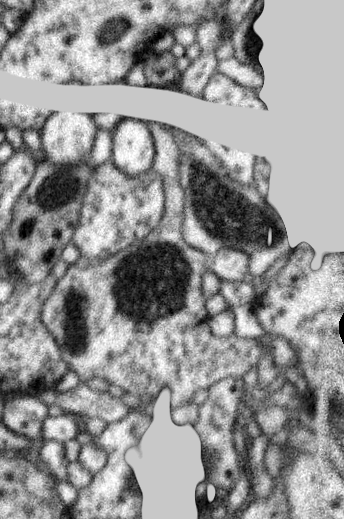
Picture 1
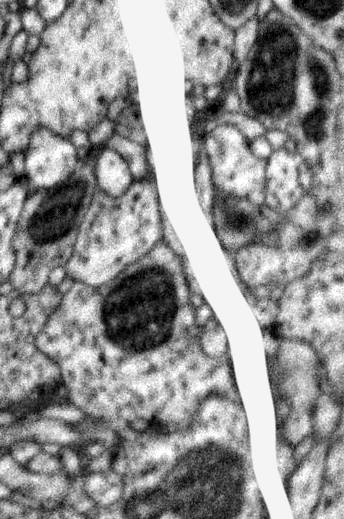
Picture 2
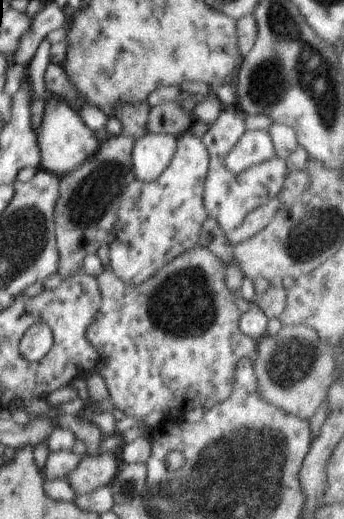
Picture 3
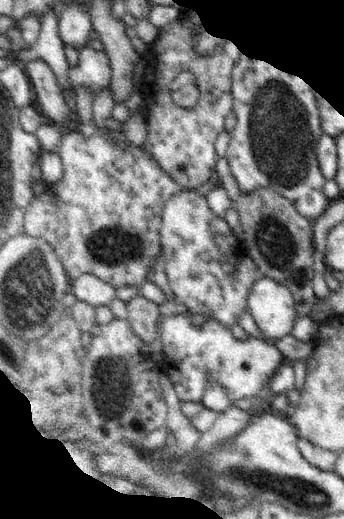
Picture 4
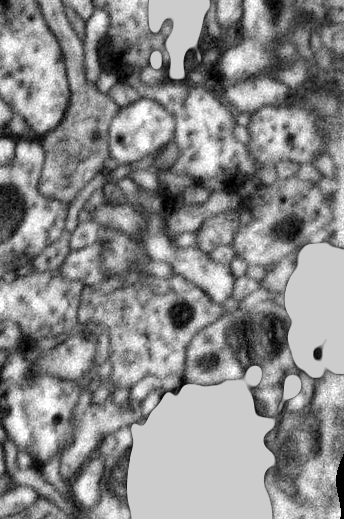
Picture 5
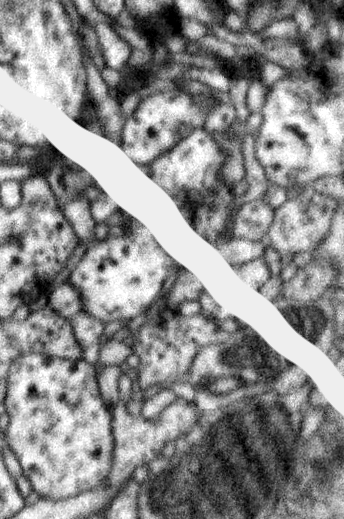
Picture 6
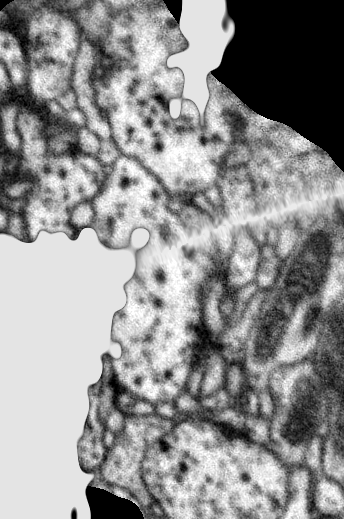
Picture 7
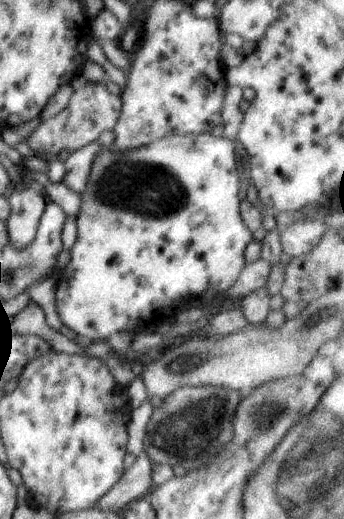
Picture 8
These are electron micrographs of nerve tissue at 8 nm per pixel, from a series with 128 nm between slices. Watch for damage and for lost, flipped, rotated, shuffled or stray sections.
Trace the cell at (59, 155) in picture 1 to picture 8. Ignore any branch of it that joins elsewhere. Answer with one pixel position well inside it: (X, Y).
(26, 35)

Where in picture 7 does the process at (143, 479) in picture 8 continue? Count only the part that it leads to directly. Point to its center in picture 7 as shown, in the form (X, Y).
(296, 518)

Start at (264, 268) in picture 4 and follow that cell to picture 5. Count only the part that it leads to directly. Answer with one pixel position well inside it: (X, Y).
(77, 149)

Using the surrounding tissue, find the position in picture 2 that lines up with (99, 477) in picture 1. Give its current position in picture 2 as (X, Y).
(113, 502)

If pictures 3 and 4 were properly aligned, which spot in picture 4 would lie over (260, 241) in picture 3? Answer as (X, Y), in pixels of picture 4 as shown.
(134, 341)

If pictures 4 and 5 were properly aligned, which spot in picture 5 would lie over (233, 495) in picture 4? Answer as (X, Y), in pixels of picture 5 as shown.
(316, 66)

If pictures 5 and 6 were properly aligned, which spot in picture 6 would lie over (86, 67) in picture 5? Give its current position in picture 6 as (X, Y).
(105, 75)

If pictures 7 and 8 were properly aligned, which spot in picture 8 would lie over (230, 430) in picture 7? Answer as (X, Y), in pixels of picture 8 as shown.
(113, 394)

